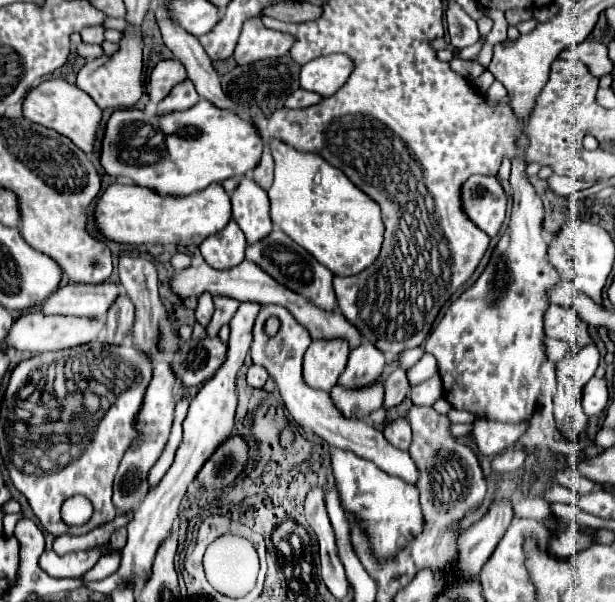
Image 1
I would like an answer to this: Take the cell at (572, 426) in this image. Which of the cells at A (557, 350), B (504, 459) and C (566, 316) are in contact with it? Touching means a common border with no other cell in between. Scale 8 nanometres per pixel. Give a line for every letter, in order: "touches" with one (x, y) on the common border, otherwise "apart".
A: touches (567, 355)
B: apart
C: touches (583, 346)

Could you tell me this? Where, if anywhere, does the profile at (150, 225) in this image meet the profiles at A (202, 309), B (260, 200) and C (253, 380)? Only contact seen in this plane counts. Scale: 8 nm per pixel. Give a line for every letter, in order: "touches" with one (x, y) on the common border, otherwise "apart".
A: apart
B: touches (231, 206)
C: apart

